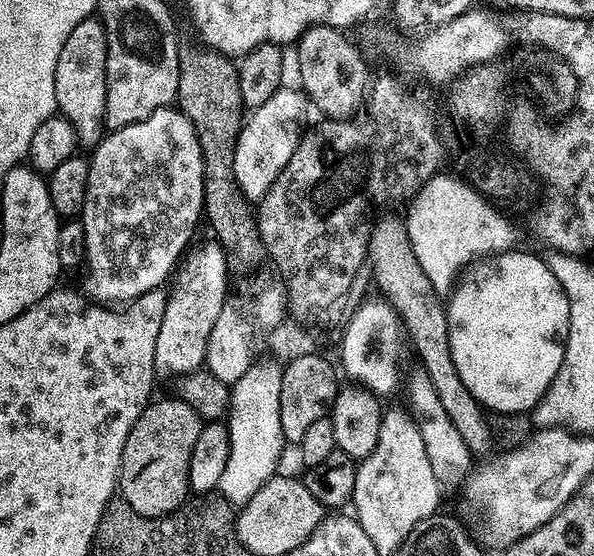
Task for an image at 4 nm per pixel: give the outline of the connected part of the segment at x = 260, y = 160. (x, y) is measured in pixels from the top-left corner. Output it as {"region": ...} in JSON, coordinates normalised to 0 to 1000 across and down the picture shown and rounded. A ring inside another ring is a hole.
{"region":[[[473,158],[460,165],[460,173],[446,180],[446,187],[428,192],[402,228],[402,250],[392,281],[392,317],[404,351],[423,367],[434,365],[446,345],[453,345],[460,324],[473,317],[507,246],[503,218],[510,212],[513,176],[502,160],[483,160]]]}

